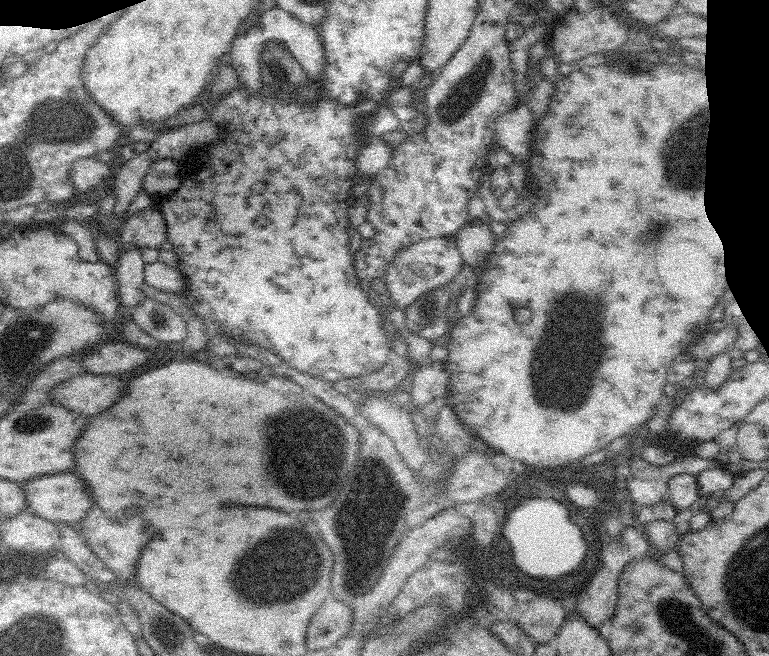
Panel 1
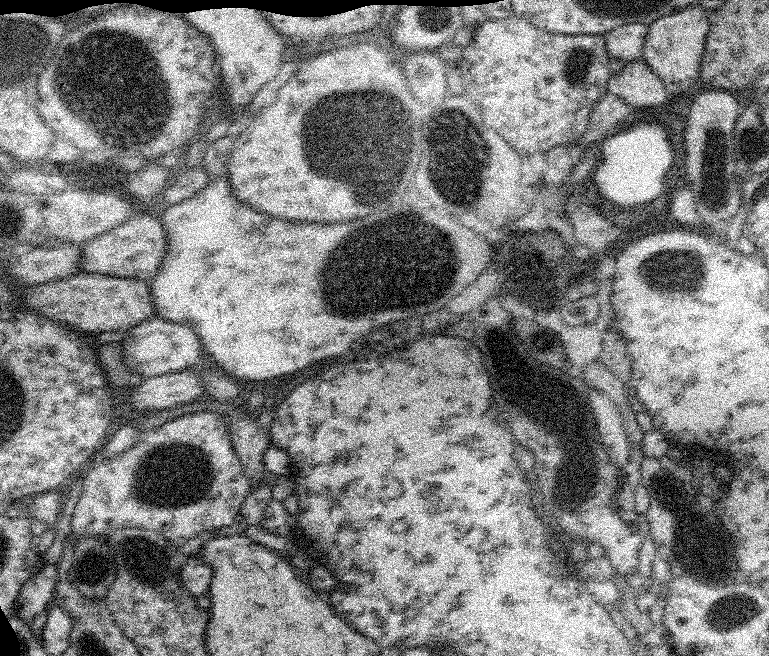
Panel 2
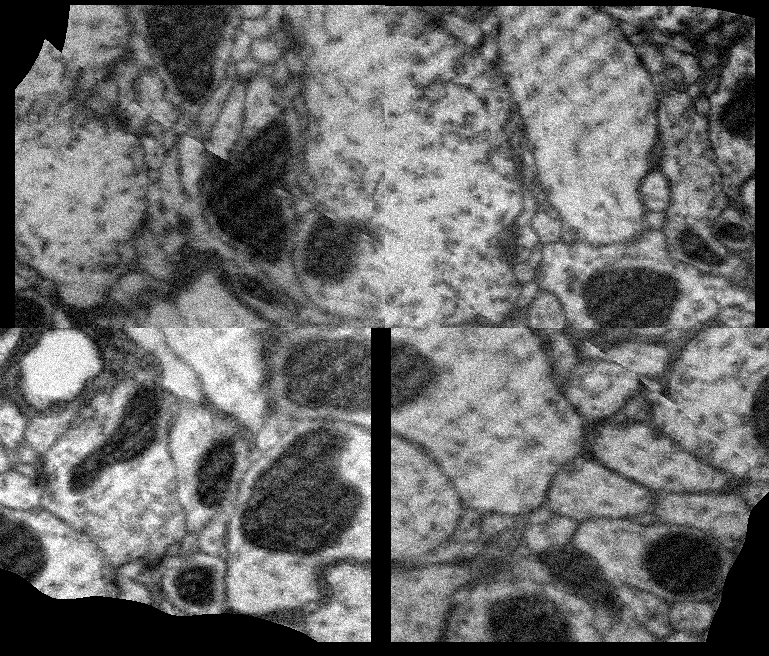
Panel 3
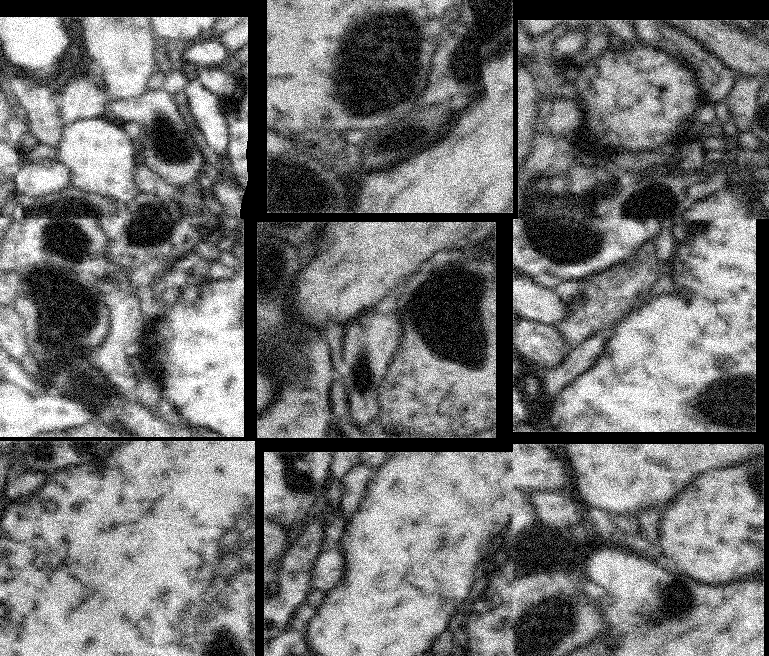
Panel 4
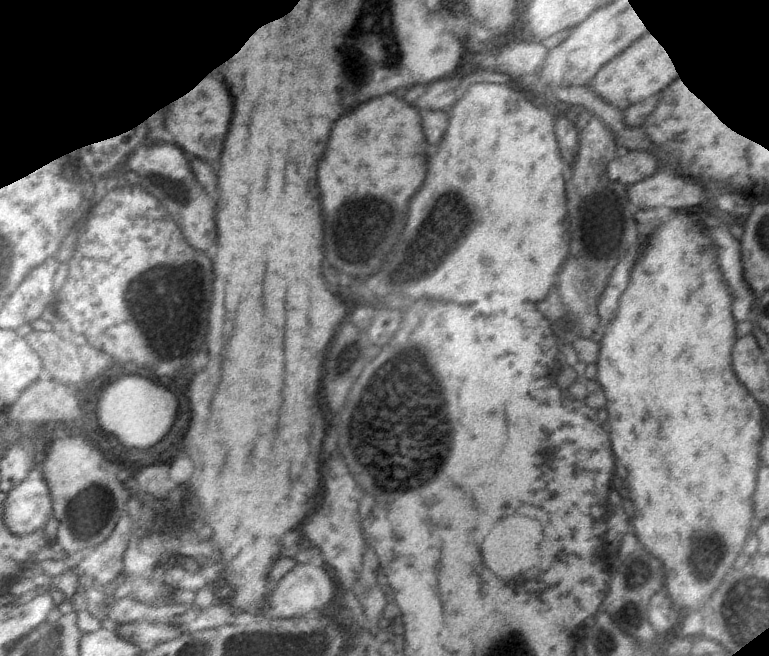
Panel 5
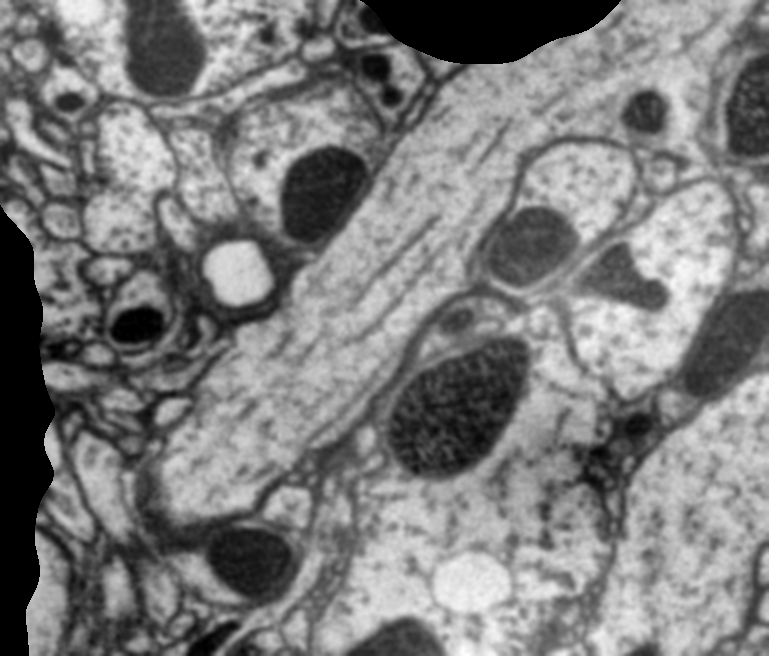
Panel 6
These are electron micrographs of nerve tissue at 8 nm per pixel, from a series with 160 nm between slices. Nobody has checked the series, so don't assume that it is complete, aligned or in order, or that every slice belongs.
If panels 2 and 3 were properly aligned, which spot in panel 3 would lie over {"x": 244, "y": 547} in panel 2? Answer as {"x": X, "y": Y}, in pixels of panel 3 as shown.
{"x": 577, "y": 201}

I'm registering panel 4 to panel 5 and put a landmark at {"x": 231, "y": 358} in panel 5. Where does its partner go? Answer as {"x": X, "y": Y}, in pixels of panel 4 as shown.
{"x": 431, "y": 232}

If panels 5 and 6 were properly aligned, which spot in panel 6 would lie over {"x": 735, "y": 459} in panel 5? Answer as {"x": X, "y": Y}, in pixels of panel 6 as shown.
{"x": 703, "y": 634}

